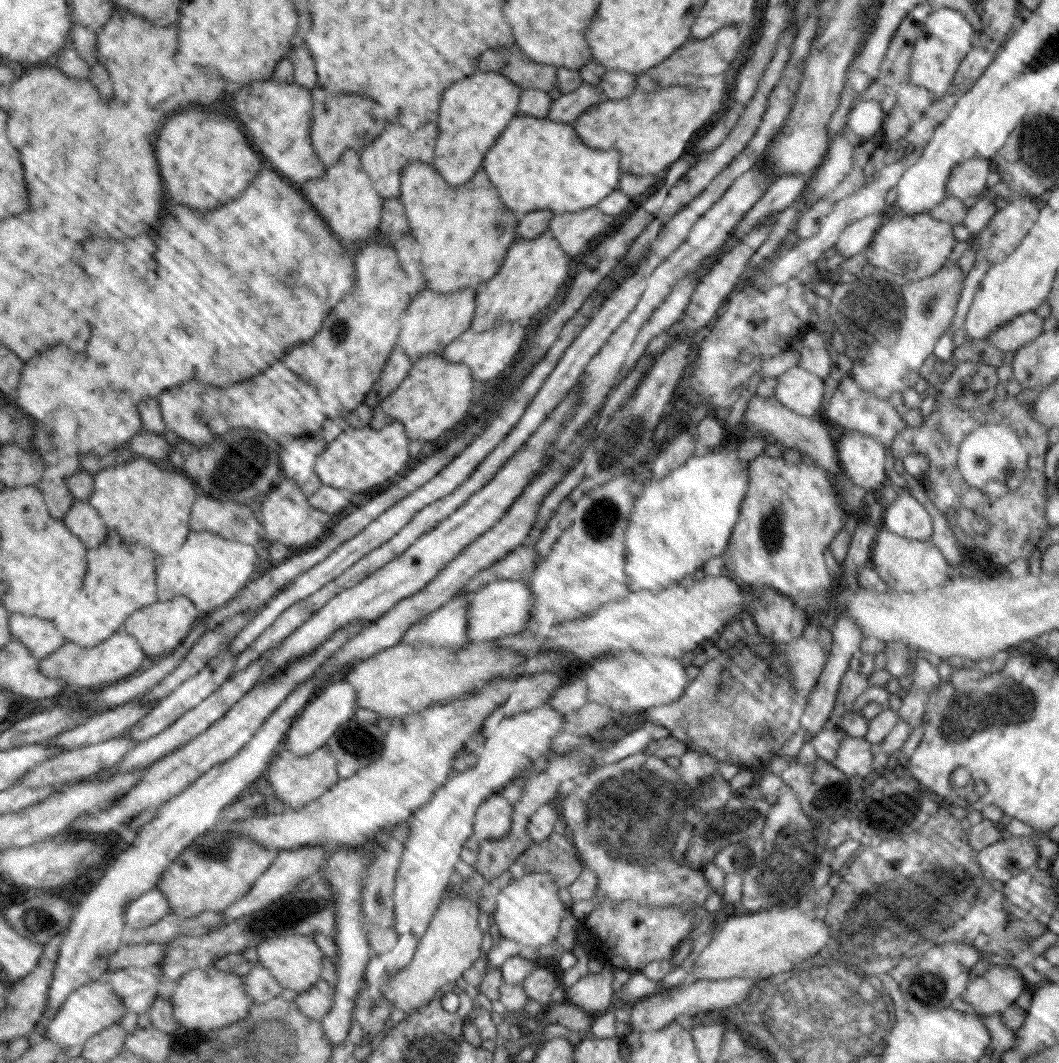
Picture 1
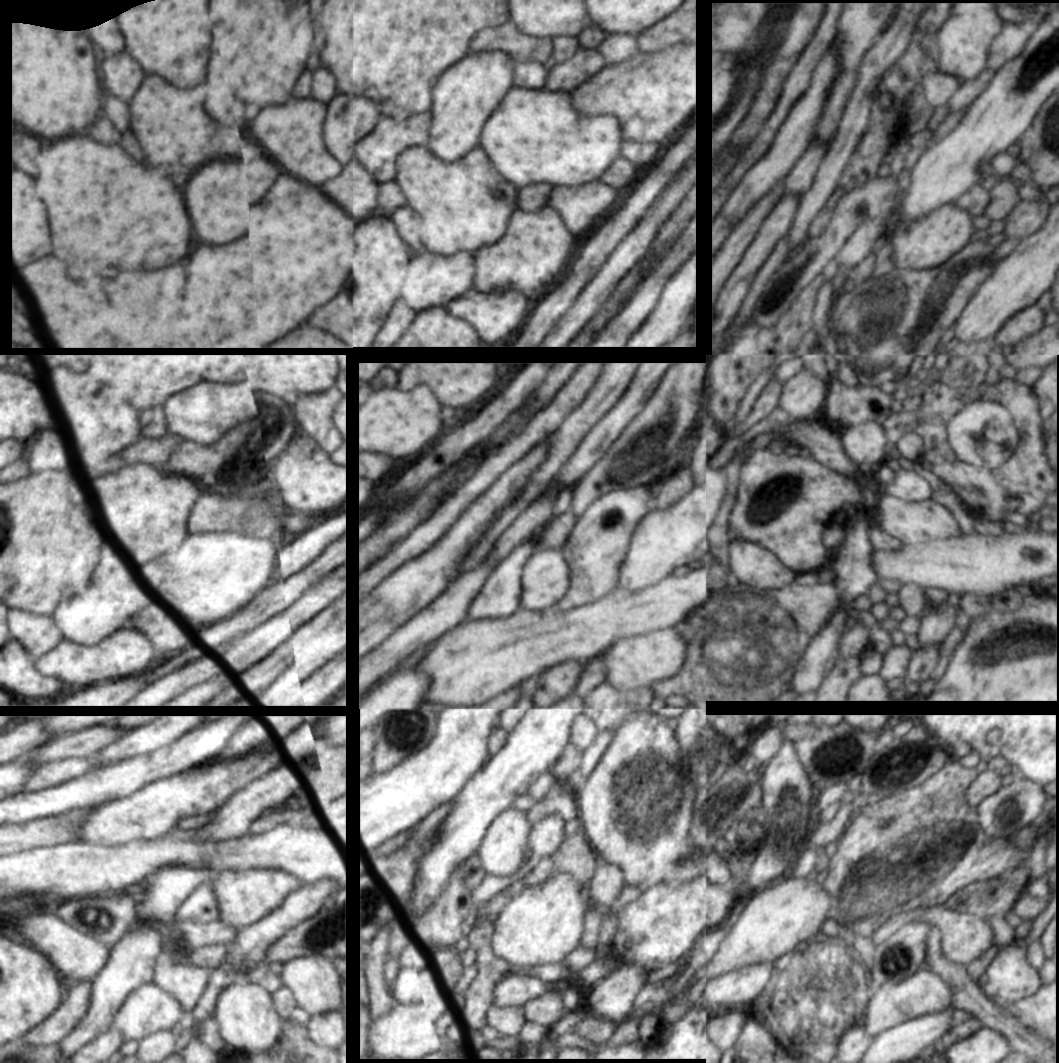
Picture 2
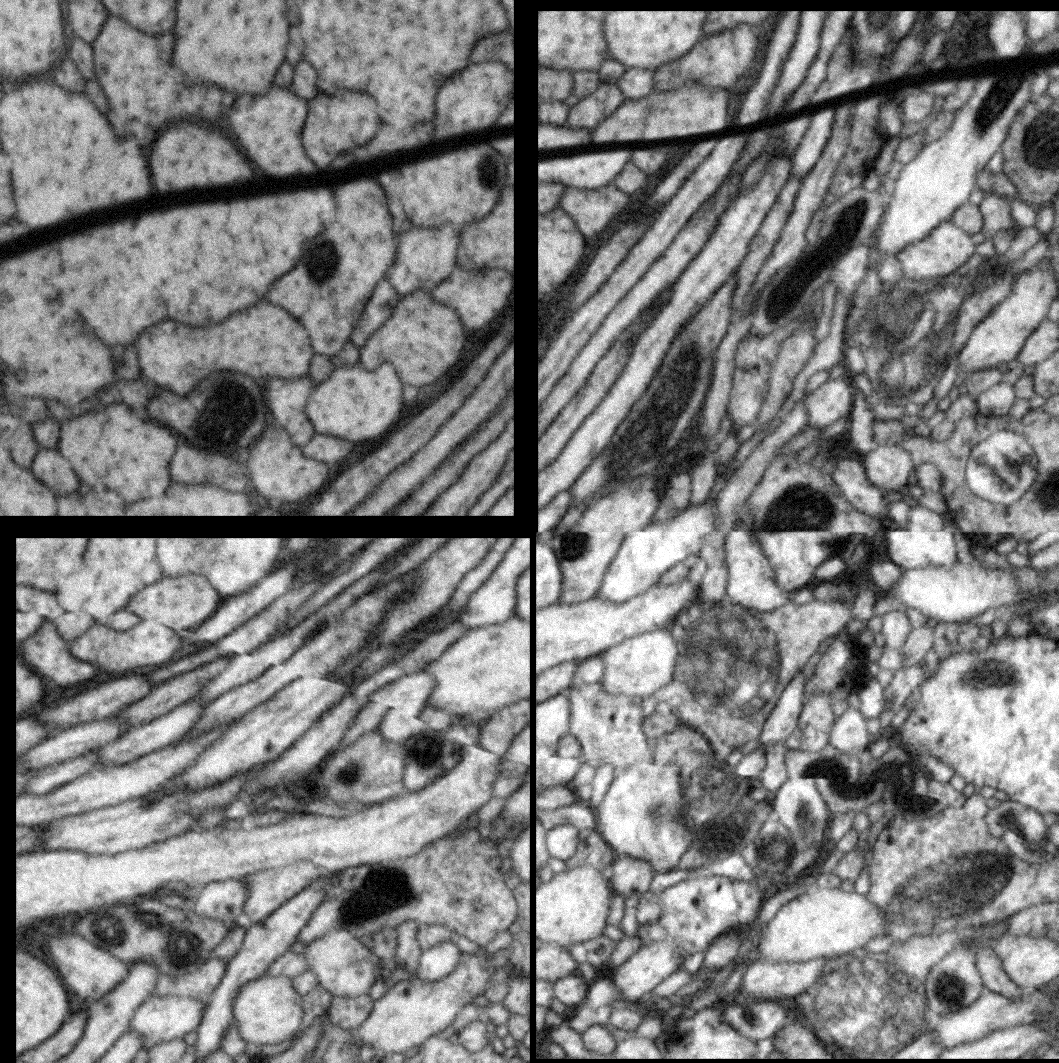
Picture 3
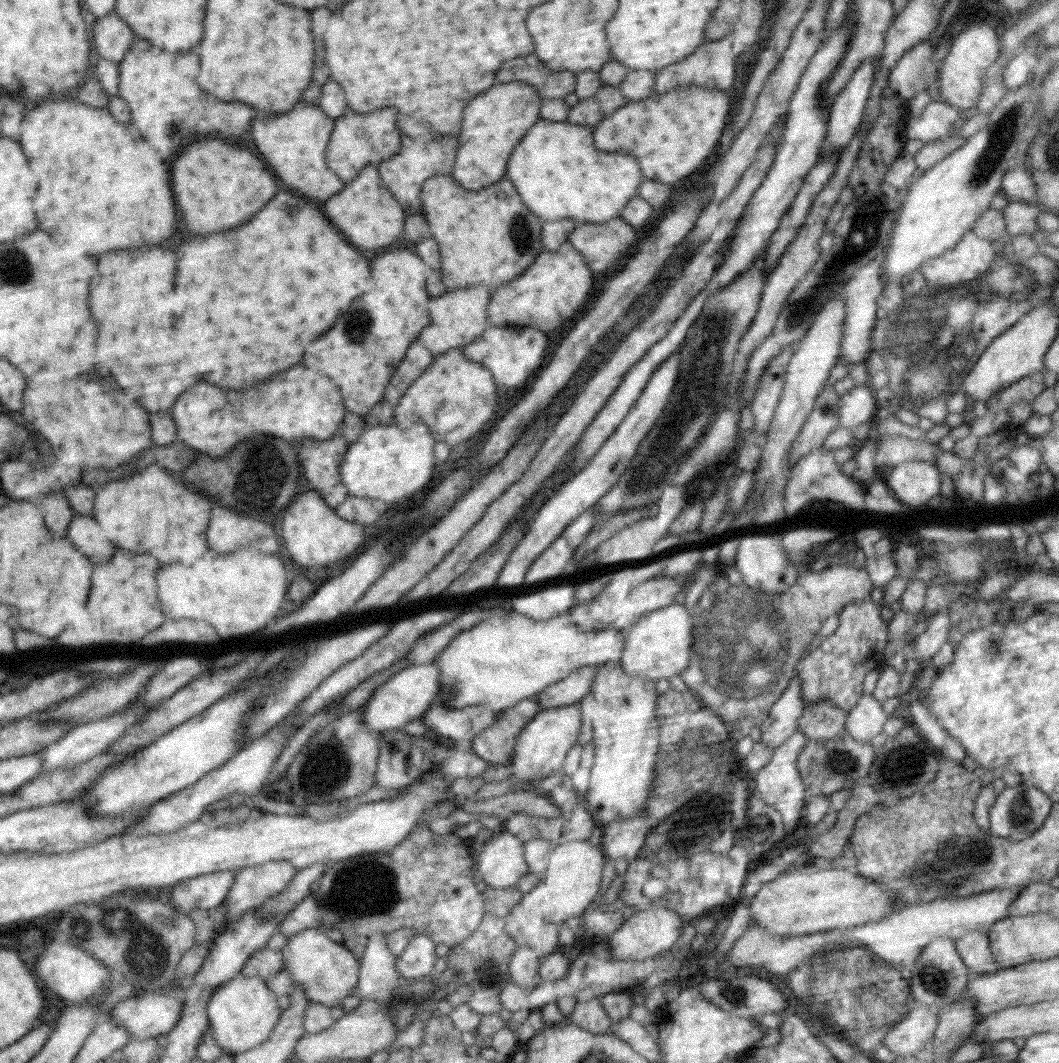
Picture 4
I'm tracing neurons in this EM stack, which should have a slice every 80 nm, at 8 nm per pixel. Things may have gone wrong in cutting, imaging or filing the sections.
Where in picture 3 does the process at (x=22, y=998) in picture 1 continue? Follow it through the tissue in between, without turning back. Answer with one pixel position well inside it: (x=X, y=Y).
(x=46, y=1054)

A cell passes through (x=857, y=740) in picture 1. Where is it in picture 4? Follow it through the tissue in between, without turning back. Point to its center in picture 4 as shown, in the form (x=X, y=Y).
(x=866, y=720)

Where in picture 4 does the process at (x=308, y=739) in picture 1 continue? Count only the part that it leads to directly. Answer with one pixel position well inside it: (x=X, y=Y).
(x=409, y=696)

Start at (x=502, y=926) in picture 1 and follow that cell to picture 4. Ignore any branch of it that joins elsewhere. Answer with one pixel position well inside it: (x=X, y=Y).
(x=563, y=883)

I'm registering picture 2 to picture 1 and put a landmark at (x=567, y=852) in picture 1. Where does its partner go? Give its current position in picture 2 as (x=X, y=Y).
(x=578, y=853)

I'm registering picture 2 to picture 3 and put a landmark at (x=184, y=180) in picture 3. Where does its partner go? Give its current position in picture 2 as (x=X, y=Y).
(x=220, y=210)

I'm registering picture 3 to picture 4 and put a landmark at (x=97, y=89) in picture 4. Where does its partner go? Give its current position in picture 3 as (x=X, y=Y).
(x=74, y=73)

